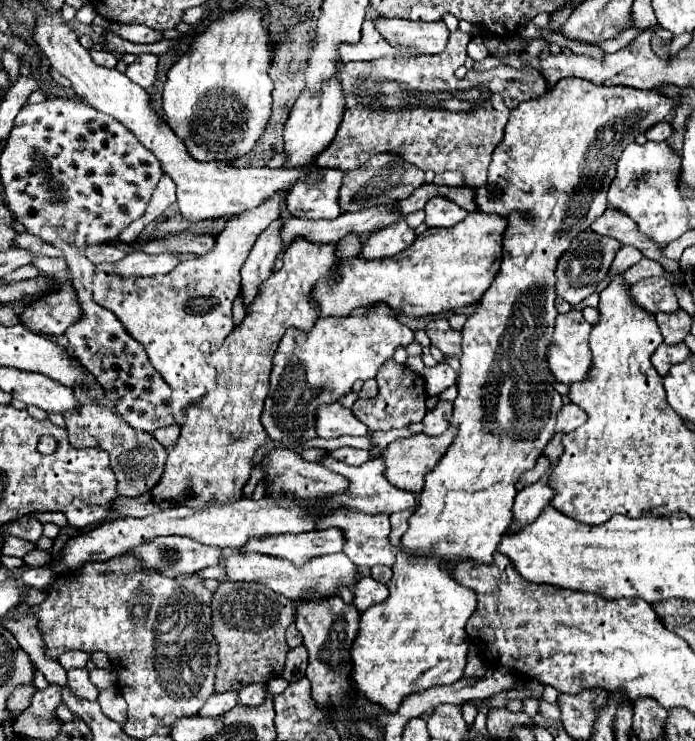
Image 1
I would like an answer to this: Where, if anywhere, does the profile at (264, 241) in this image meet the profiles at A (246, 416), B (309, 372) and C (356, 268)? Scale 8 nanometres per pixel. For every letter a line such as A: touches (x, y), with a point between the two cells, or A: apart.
A: touches (259, 286)
B: apart
C: apart

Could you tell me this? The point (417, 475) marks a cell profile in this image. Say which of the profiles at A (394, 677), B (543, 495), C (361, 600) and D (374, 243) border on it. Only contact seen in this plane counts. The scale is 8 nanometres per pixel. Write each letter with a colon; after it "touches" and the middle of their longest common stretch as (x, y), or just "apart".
A: touches (440, 458)
B: apart
C: apart
D: apart

